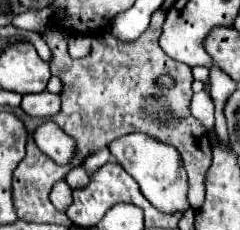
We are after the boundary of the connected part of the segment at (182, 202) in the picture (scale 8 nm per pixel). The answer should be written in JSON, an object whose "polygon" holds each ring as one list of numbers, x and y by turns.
{"polygon":[[128,134,120,140,114,140,110,152,116,158,116,162,124,166,124,170,138,182,144,198,154,208,158,208,164,214,186,212,190,208,188,198,186,198,188,178,186,178,186,172,182,168,182,160,176,148,172,148,170,144,152,140,150,136,144,136,144,134]]}

